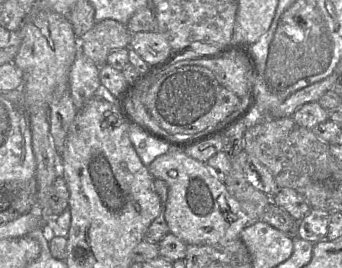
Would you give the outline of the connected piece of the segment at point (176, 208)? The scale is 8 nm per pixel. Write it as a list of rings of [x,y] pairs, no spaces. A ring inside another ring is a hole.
[[[170,149],[156,157],[147,167],[154,178],[164,180],[168,185],[168,199],[164,218],[171,234],[187,245],[218,245],[239,239],[240,232],[249,224],[249,218],[240,203],[228,192],[226,186],[207,167],[188,156],[184,151]]]

